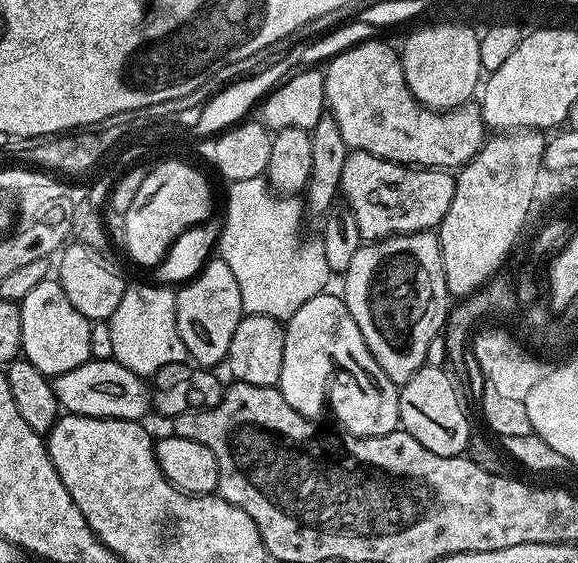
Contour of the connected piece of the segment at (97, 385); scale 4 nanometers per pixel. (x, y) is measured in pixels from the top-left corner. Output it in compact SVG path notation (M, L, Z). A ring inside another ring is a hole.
M93 358L79 364L79 368L71 368L71 372L56 375L52 383L57 403L67 414L82 414L92 418L121 418L136 422L144 419L144 414L151 410L151 390L146 379L131 372L131 368L123 368L123 364L113 361L112 358Z

